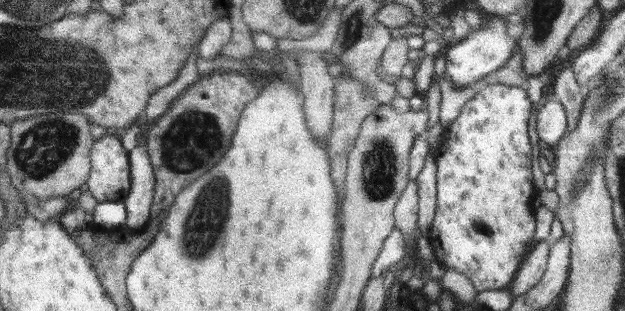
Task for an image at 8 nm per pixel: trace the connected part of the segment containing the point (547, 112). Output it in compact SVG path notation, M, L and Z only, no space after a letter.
M550 97L538 108L535 122L538 140L553 149L566 129L566 114L563 106Z

